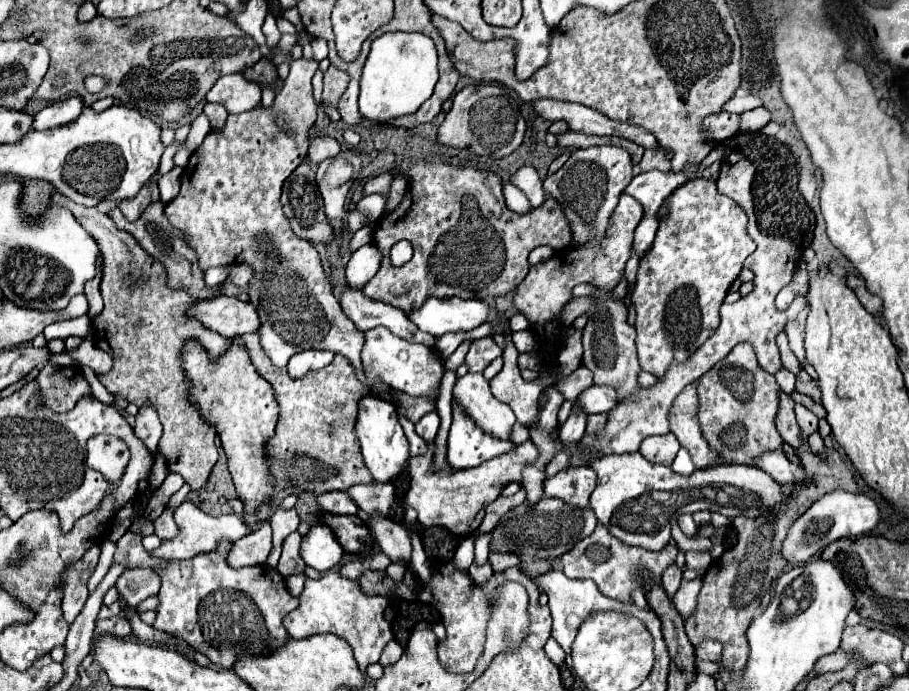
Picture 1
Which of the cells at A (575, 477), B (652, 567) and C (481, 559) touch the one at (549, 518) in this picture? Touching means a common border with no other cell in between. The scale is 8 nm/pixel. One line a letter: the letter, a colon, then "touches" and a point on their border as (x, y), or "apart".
A: touches (565, 501)
B: touches (577, 542)
C: touches (489, 543)

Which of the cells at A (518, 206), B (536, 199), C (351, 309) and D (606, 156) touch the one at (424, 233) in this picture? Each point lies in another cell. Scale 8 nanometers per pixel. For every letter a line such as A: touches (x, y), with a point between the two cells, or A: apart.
A: touches (507, 206)
B: touches (541, 205)
C: touches (383, 302)
D: touches (564, 215)

